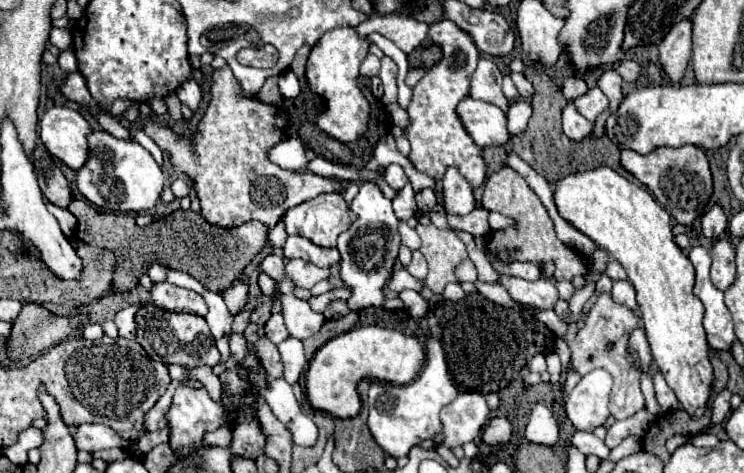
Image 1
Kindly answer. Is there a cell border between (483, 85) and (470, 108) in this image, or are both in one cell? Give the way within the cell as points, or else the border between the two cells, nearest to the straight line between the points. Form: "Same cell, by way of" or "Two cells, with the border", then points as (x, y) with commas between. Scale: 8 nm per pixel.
Two cells, with the border (469, 96), (472, 99), (497, 105), (502, 111), (506, 112)

